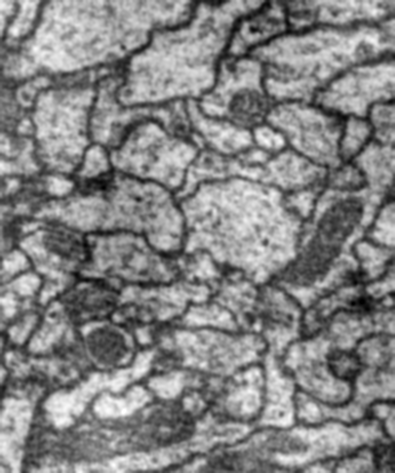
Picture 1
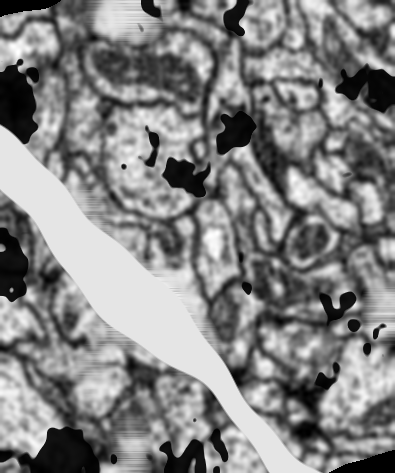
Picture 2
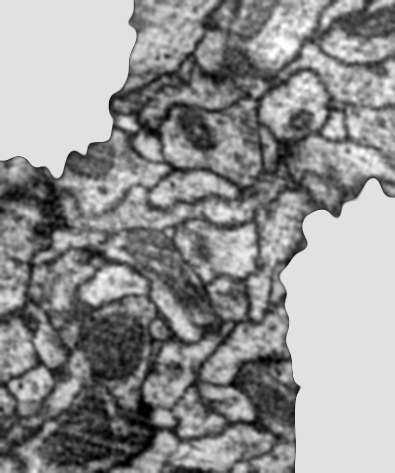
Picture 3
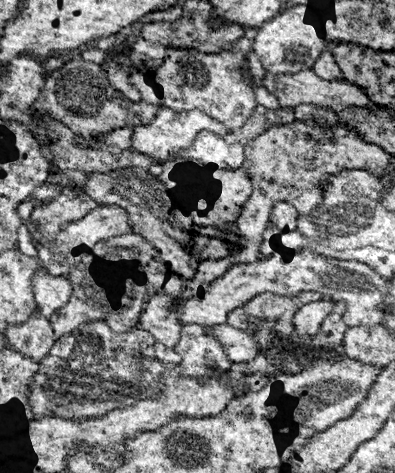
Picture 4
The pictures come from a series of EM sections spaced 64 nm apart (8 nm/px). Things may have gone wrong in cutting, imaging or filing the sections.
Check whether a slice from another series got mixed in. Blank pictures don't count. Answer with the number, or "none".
none

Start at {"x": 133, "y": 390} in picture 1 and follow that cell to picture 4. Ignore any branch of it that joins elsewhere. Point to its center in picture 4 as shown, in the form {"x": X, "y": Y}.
{"x": 165, "y": 355}

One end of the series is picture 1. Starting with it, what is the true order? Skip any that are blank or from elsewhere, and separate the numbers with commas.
1, 2, 4, 3

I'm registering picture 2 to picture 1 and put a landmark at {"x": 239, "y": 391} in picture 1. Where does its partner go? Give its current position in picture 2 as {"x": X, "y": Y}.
{"x": 306, "y": 102}

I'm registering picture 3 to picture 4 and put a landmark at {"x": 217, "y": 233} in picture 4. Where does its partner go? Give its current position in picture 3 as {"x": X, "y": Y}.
{"x": 222, "y": 295}

